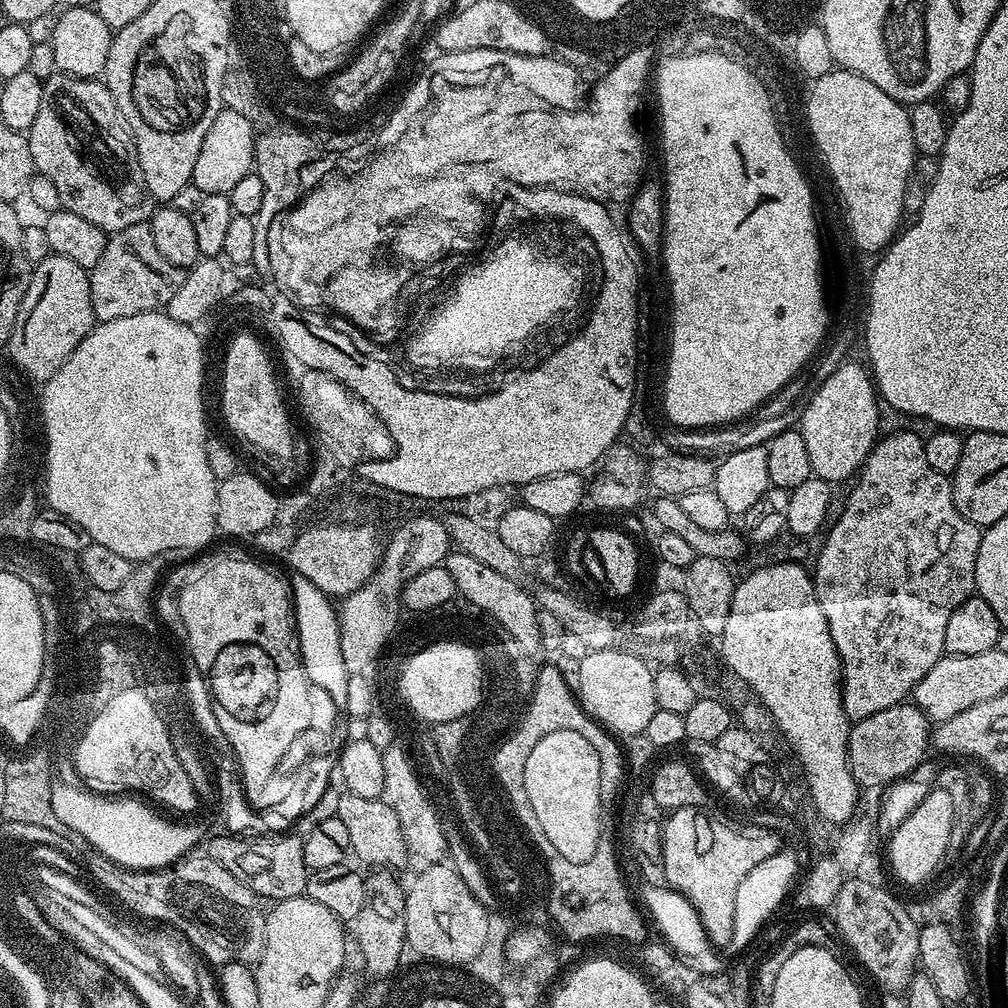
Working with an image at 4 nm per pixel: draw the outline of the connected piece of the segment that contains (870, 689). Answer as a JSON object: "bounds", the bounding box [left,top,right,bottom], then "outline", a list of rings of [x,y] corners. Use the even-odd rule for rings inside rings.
{"bounds":[814,431,982,722],"outline":[[[889,431],[884,437],[877,439],[871,454],[858,473],[858,479],[851,485],[852,493],[849,494],[836,525],[834,520],[827,529],[828,537],[825,538],[824,545],[820,548],[820,557],[816,560],[816,572],[814,568],[818,606],[822,606],[822,614],[826,614],[826,622],[830,626],[830,638],[834,638],[834,646],[838,650],[840,697],[844,713],[850,722],[870,718],[870,714],[879,714],[882,710],[890,710],[890,706],[903,704],[911,697],[918,682],[922,682],[922,677],[934,667],[934,662],[938,662],[941,656],[945,655],[946,622],[950,622],[950,614],[954,614],[954,610],[958,610],[958,606],[962,606],[962,602],[966,602],[969,596],[976,592],[976,559],[982,535],[981,529],[966,518],[962,518],[962,514],[958,514],[952,501],[949,477],[938,474],[938,470],[933,470],[930,462],[926,462],[924,441],[919,435],[915,432]]]}

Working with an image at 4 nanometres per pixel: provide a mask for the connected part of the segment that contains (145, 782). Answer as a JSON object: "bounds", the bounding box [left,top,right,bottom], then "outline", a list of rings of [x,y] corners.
{"bounds":[74,690,198,812],"outline":[[[123,690],[122,698],[114,698],[114,702],[106,703],[106,706],[95,713],[88,724],[88,729],[79,733],[79,739],[75,741],[76,754],[74,753],[74,772],[80,775],[83,787],[89,792],[97,794],[139,794],[147,798],[153,805],[161,809],[173,808],[176,812],[192,812],[198,806],[196,791],[191,786],[186,771],[182,768],[173,748],[169,748],[168,738],[160,720],[156,718],[156,710],[148,704],[144,694],[138,690]]]}

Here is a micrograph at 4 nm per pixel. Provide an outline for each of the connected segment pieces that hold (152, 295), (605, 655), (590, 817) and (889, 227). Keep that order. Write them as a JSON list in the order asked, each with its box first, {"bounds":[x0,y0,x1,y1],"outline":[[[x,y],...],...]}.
[{"bounds":[88,223,185,322],"outline":[[[151,223],[126,226],[126,230],[113,232],[108,237],[106,250],[102,250],[102,258],[98,258],[88,277],[93,317],[103,322],[163,309],[170,298],[174,298],[178,286],[182,286],[184,274],[185,269],[166,262],[155,248]]]},{"bounds":[574,647,656,737],"outline":[[[619,647],[589,651],[575,665],[574,691],[593,720],[617,737],[636,736],[646,730],[650,718],[656,713],[653,669],[640,656],[632,652],[620,652]]]},{"bounds":[524,728,599,862],"outline":[[[558,728],[556,731],[546,734],[534,750],[530,750],[530,758],[526,758],[526,770],[524,771],[524,785],[526,786],[526,798],[530,798],[530,806],[538,818],[538,826],[542,826],[546,832],[546,838],[550,838],[550,846],[562,854],[562,858],[570,858],[570,862],[581,862],[585,857],[593,853],[593,845],[596,844],[597,815],[599,808],[599,762],[593,746],[586,742],[581,734],[568,728]]]},{"bounds":[806,70,918,249],"outline":[[[843,70],[828,71],[822,78],[811,81],[806,92],[806,103],[811,139],[817,153],[824,155],[826,170],[836,174],[840,183],[836,192],[842,190],[844,196],[847,196],[860,247],[863,244],[880,244],[887,249],[898,235],[900,216],[905,215],[904,195],[918,155],[914,146],[914,134],[910,134],[908,108],[899,100],[890,98],[886,90],[878,90],[874,82]]]}]

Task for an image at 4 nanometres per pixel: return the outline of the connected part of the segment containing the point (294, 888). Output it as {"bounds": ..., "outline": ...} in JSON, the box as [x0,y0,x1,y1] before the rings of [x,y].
{"bounds":[206,834,308,900],"outline":[[[267,834],[216,836],[209,842],[206,854],[222,870],[230,870],[238,882],[242,882],[257,896],[265,895],[276,900],[285,900],[295,896],[304,895],[304,887],[308,881],[308,867],[304,857],[304,841],[295,834],[289,836],[276,836]]]}

